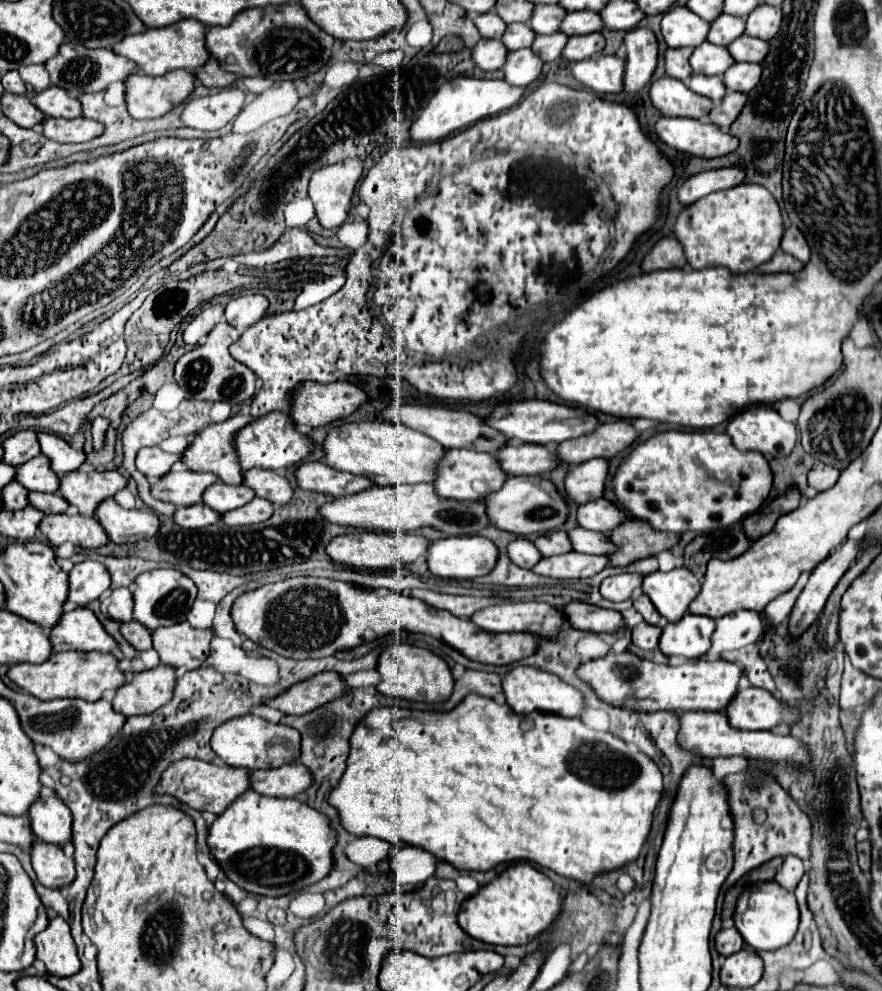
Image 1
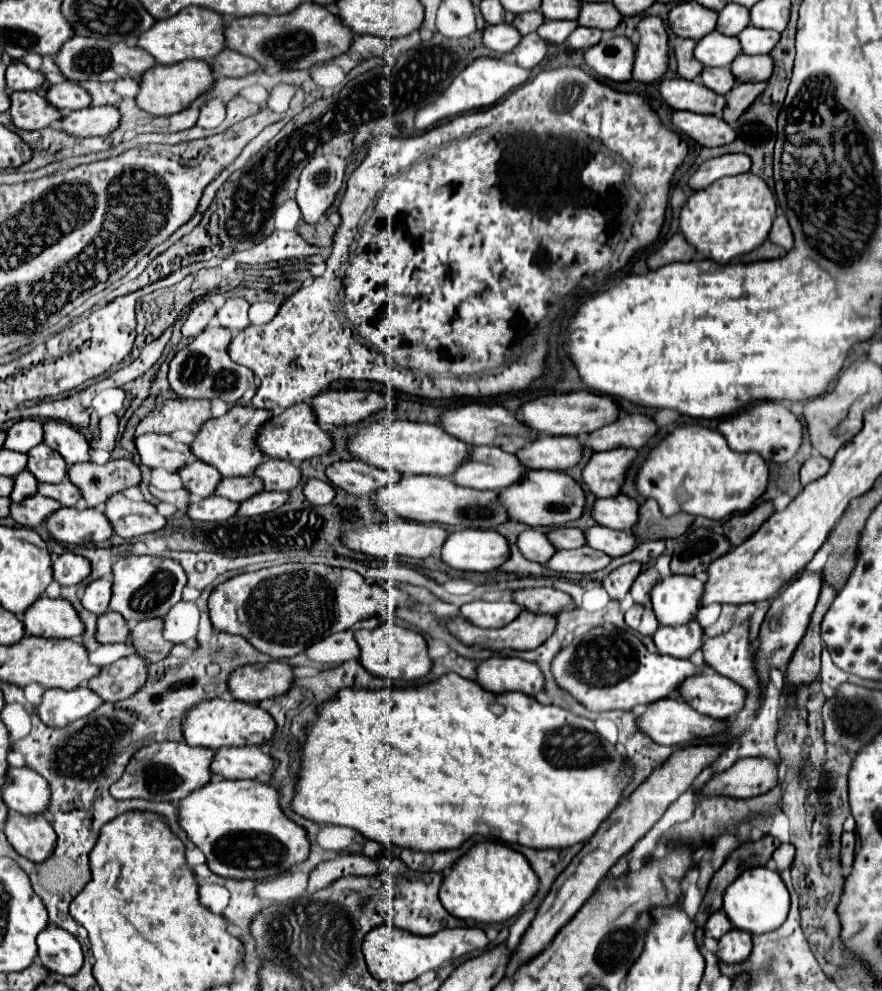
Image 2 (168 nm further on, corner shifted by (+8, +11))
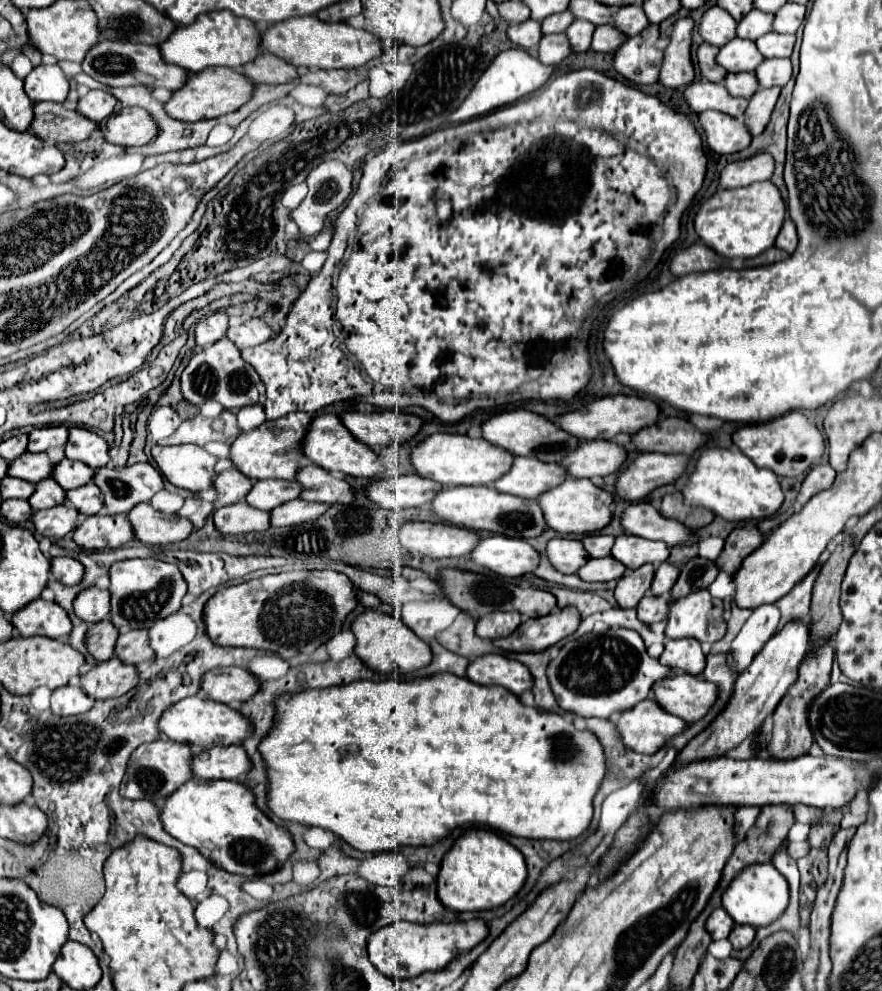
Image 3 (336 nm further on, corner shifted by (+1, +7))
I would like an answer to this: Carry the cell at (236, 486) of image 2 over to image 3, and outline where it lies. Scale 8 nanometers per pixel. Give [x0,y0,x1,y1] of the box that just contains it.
[245,479,303,511]

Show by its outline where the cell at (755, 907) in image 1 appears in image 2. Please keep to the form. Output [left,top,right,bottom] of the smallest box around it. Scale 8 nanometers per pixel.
[724,867,790,935]

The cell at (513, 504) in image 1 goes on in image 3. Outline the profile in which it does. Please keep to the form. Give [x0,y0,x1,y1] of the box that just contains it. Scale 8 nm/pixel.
[539,479,615,535]

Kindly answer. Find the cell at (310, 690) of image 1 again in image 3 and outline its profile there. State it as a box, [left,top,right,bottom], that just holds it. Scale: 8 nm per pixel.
[201,667,259,709]

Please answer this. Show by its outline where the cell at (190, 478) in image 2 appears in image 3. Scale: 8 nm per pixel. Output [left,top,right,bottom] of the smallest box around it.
[215,471,253,507]

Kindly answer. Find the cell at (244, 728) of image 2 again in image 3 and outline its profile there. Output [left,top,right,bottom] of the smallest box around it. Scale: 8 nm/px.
[159,695,253,749]

